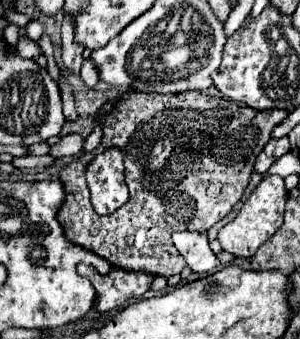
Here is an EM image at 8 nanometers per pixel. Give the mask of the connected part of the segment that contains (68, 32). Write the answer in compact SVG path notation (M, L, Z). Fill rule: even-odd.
M69 16L63 18L61 38L63 38L63 64L73 74L79 74L85 48L83 48L83 44L75 44L75 30L71 28L71 18Z

